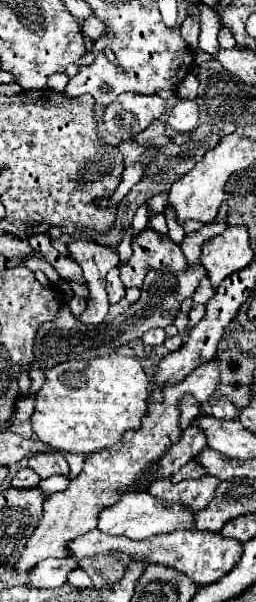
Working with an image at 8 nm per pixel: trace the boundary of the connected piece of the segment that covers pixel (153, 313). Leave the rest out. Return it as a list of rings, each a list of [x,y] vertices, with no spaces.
[[[218,220],[218,222],[212,222],[212,224],[204,224],[198,232],[194,234],[186,234],[184,242],[180,244],[184,256],[186,256],[186,264],[190,270],[184,270],[184,272],[176,272],[176,274],[168,274],[168,272],[156,272],[156,270],[150,270],[144,280],[144,286],[142,286],[142,294],[140,294],[140,300],[136,304],[130,306],[128,312],[124,312],[120,318],[112,320],[110,324],[108,322],[102,322],[98,326],[84,326],[82,322],[78,322],[68,304],[62,302],[62,308],[58,310],[58,316],[56,320],[50,320],[46,324],[42,324],[36,332],[36,338],[34,338],[34,364],[30,366],[30,390],[28,394],[22,394],[18,398],[26,398],[26,396],[34,396],[42,384],[44,384],[44,376],[42,372],[54,364],[60,364],[64,360],[92,360],[92,358],[98,358],[98,356],[106,356],[106,354],[112,354],[116,352],[120,346],[128,344],[130,340],[134,338],[140,338],[144,332],[148,332],[150,328],[166,328],[172,324],[174,320],[174,314],[180,310],[180,302],[190,298],[200,280],[204,278],[204,270],[198,266],[198,258],[200,258],[200,248],[206,240],[222,234],[224,230],[228,228],[228,220]]]

